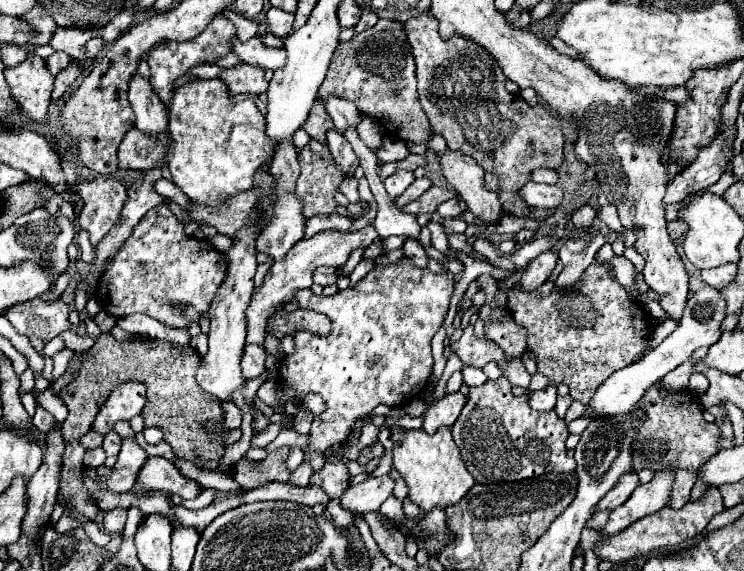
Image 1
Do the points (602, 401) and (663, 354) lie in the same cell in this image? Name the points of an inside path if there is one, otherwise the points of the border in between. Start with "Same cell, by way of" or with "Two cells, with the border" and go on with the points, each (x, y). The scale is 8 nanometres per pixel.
Same cell, by way of (631, 379)

